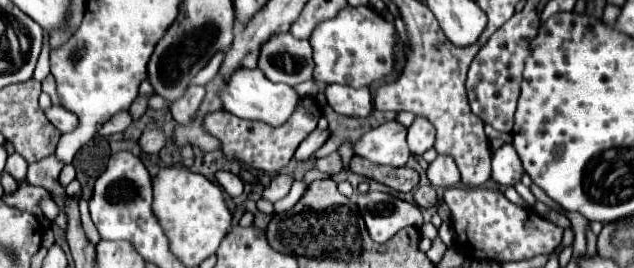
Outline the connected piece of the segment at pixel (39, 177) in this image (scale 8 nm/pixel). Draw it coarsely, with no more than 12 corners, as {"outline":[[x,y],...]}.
{"outline":[[53,155],[29,165],[27,181],[51,193],[55,225],[67,231],[67,193],[59,183],[63,163]]}

